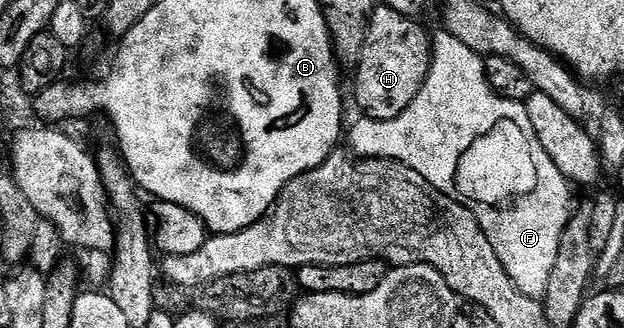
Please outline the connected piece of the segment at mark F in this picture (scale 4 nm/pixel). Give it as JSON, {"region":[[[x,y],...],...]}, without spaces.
{"region":[[[439,29],[436,33],[433,32],[430,72],[420,89],[420,93],[416,93],[412,105],[408,105],[408,109],[404,109],[404,113],[400,113],[400,117],[395,119],[358,117],[358,120],[351,127],[349,124],[348,139],[349,135],[350,147],[355,151],[353,152],[355,156],[363,159],[394,159],[398,163],[403,163],[405,167],[417,173],[419,180],[427,188],[433,189],[439,196],[441,196],[440,194],[447,195],[448,198],[455,199],[460,206],[467,207],[474,214],[475,220],[473,219],[473,222],[476,224],[477,230],[481,231],[482,236],[489,241],[491,249],[496,253],[500,265],[504,265],[504,269],[516,285],[516,289],[520,289],[520,293],[539,301],[544,298],[548,275],[551,272],[553,261],[556,260],[558,245],[561,243],[564,232],[568,227],[568,220],[572,215],[572,201],[570,203],[570,195],[566,192],[568,181],[560,173],[560,169],[556,169],[552,157],[548,157],[548,153],[544,153],[544,149],[532,129],[532,121],[528,121],[526,104],[508,101],[494,94],[494,90],[490,88],[486,80],[486,65],[483,56],[477,55],[472,49],[468,49],[468,45],[464,45],[464,41],[456,41],[456,37],[452,37],[450,32],[445,29]]]}

